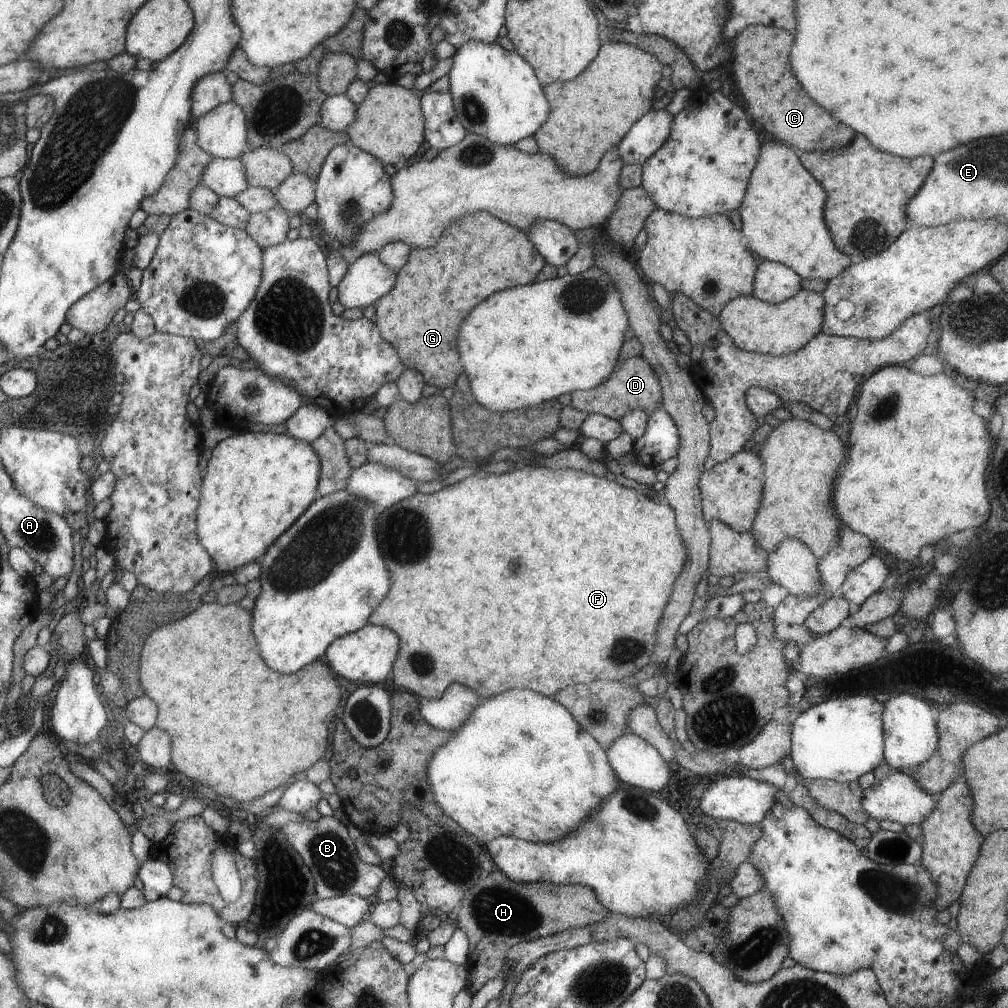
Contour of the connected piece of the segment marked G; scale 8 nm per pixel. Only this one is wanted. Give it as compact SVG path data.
M488 212L464 216L458 224L446 228L442 244L424 250L416 248L412 252L408 264L398 272L394 292L388 292L372 304L376 310L374 322L381 330L381 337L386 336L384 339L402 352L406 369L414 366L420 370L425 384L442 390L455 388L458 376L462 376L462 366L458 366L462 364L458 330L472 306L498 290L534 283L547 263L521 229Z

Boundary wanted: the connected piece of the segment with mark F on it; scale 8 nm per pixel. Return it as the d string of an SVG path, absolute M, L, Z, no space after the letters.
M530 463L505 474L480 472L434 494L416 492L415 496L384 509L381 514L378 534L384 540L382 552L386 552L386 560L390 560L390 572L394 572L394 588L390 588L390 596L382 599L380 606L369 616L369 623L393 629L400 637L400 650L393 664L392 678L400 688L419 698L438 699L454 683L474 688L484 700L510 688L528 688L553 697L572 684L590 684L597 680L618 682L626 676L634 676L653 658L661 616L666 603L672 598L678 575L688 562L688 549L677 528L676 514L669 505L626 486L618 486L612 477L600 478L590 472L570 468L554 471Z

